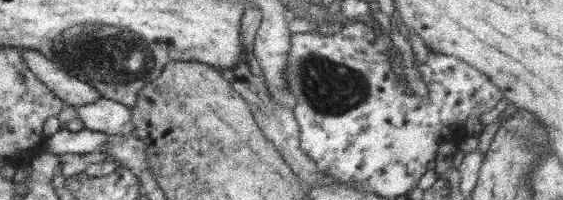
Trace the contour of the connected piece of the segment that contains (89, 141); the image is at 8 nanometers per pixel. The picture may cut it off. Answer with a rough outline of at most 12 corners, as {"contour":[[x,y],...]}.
{"contour":[[85,127],[60,129],[48,137],[48,151],[86,155],[107,144],[107,134]]}

